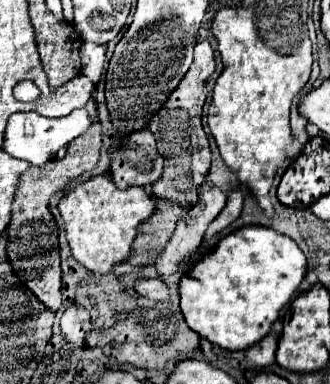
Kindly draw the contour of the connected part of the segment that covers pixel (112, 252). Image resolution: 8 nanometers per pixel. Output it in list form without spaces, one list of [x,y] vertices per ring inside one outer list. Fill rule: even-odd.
[[[101,174],[71,188],[59,200],[57,208],[65,222],[65,236],[73,258],[95,276],[101,276],[129,258],[137,226],[151,216],[155,202],[143,188],[133,186],[129,190],[119,190],[109,174]]]

